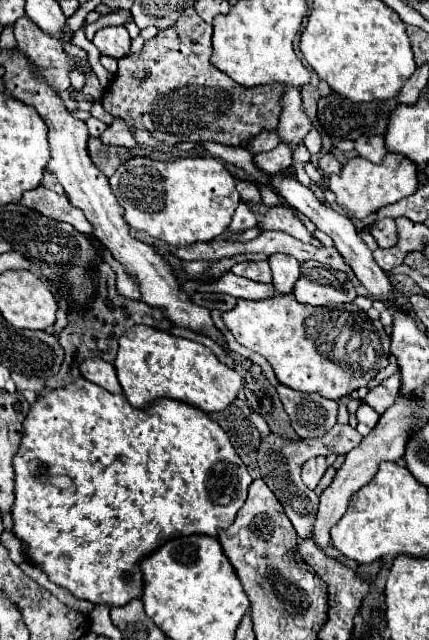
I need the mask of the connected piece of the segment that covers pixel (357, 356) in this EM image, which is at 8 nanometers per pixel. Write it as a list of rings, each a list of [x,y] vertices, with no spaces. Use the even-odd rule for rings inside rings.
[[[275,293],[265,301],[237,299],[235,307],[223,313],[223,323],[241,345],[263,355],[271,363],[279,383],[303,393],[319,393],[327,399],[341,399],[347,393],[365,387],[383,367],[389,365],[389,335],[385,333],[383,325],[379,321],[369,319],[365,311],[353,305],[313,307],[301,305],[291,293]]]

